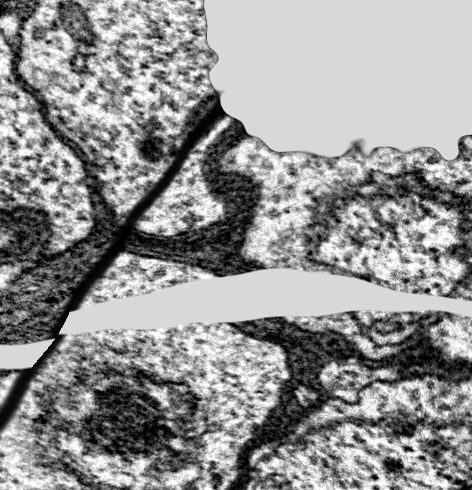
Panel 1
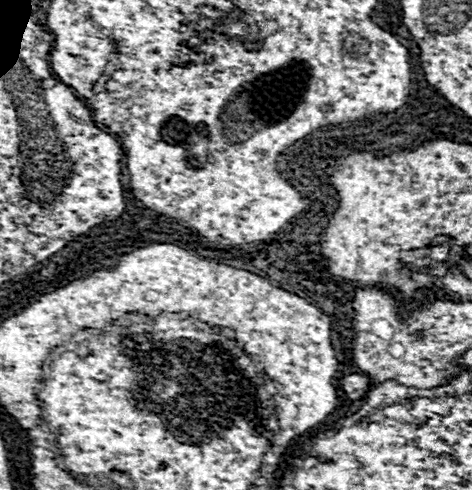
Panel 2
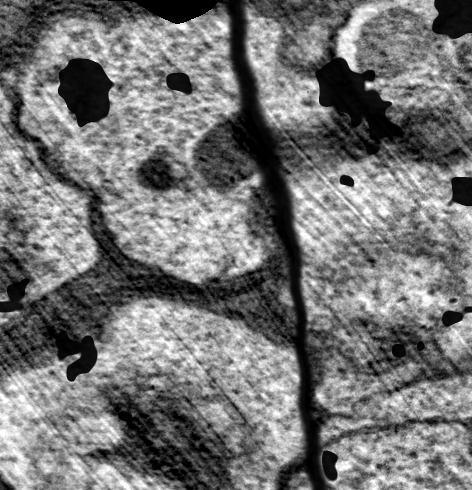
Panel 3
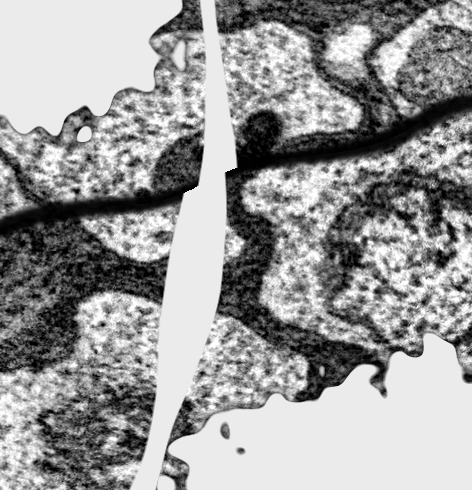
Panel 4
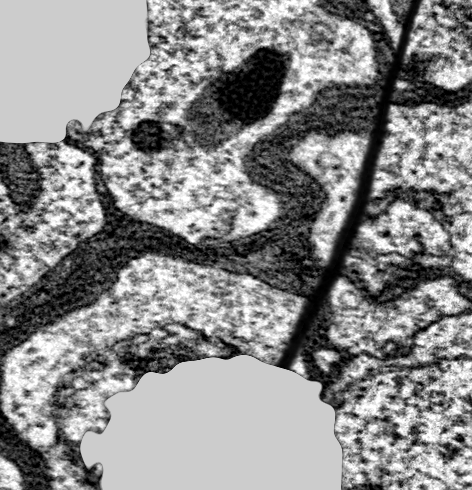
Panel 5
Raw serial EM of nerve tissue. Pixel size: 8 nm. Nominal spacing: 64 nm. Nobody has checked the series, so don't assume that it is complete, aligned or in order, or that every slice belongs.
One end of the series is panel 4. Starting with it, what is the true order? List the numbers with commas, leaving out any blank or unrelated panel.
4, 1, 3, 5, 2

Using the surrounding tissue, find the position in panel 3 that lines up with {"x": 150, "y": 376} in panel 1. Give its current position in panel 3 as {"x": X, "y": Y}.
{"x": 186, "y": 396}

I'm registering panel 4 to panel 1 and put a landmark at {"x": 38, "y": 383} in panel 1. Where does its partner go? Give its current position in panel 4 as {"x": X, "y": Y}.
{"x": 24, "y": 403}

